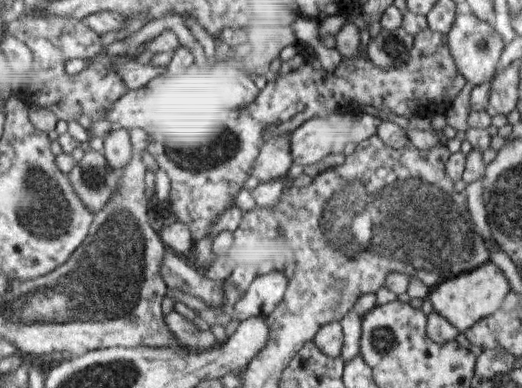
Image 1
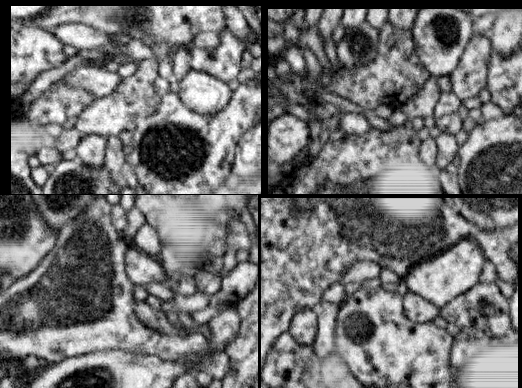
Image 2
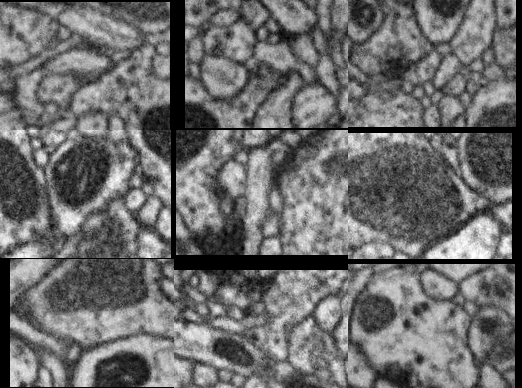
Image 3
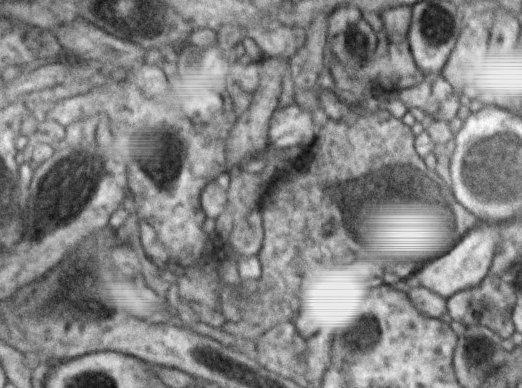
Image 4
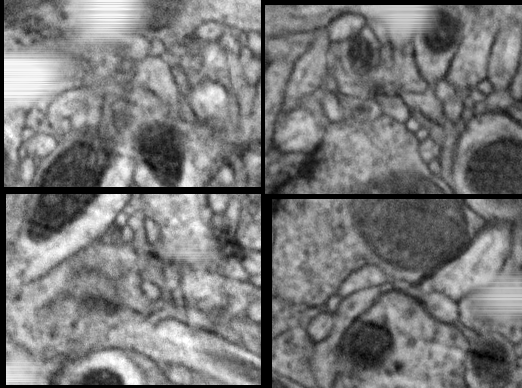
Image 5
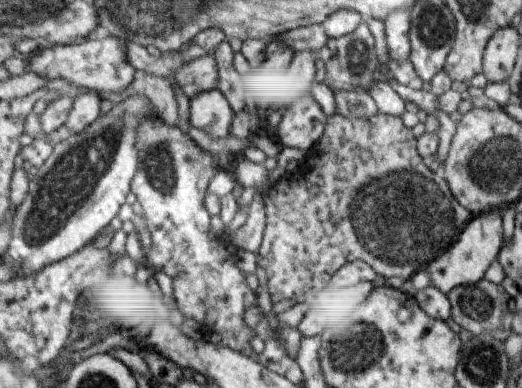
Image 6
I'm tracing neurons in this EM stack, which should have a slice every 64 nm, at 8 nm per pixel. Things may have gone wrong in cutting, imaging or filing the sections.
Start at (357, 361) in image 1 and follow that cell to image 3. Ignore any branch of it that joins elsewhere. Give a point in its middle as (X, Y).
(355, 374)

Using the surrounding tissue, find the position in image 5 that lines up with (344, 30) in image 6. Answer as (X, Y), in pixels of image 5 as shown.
(348, 35)

